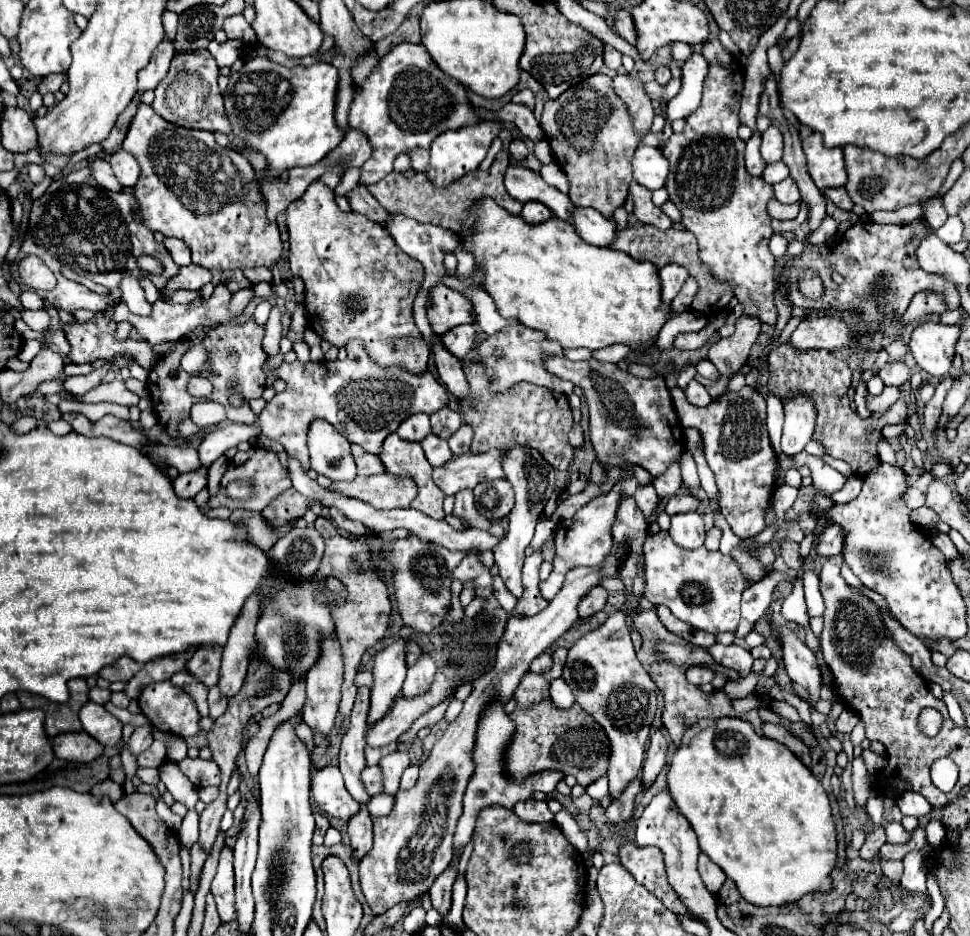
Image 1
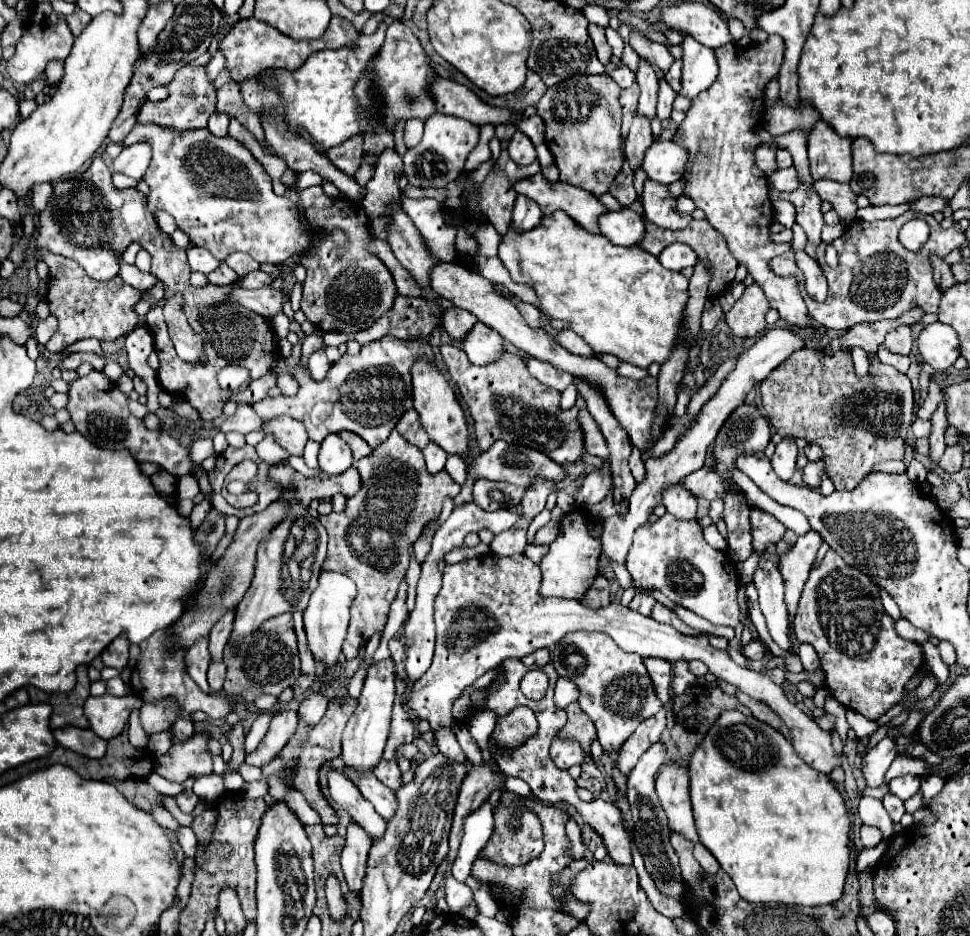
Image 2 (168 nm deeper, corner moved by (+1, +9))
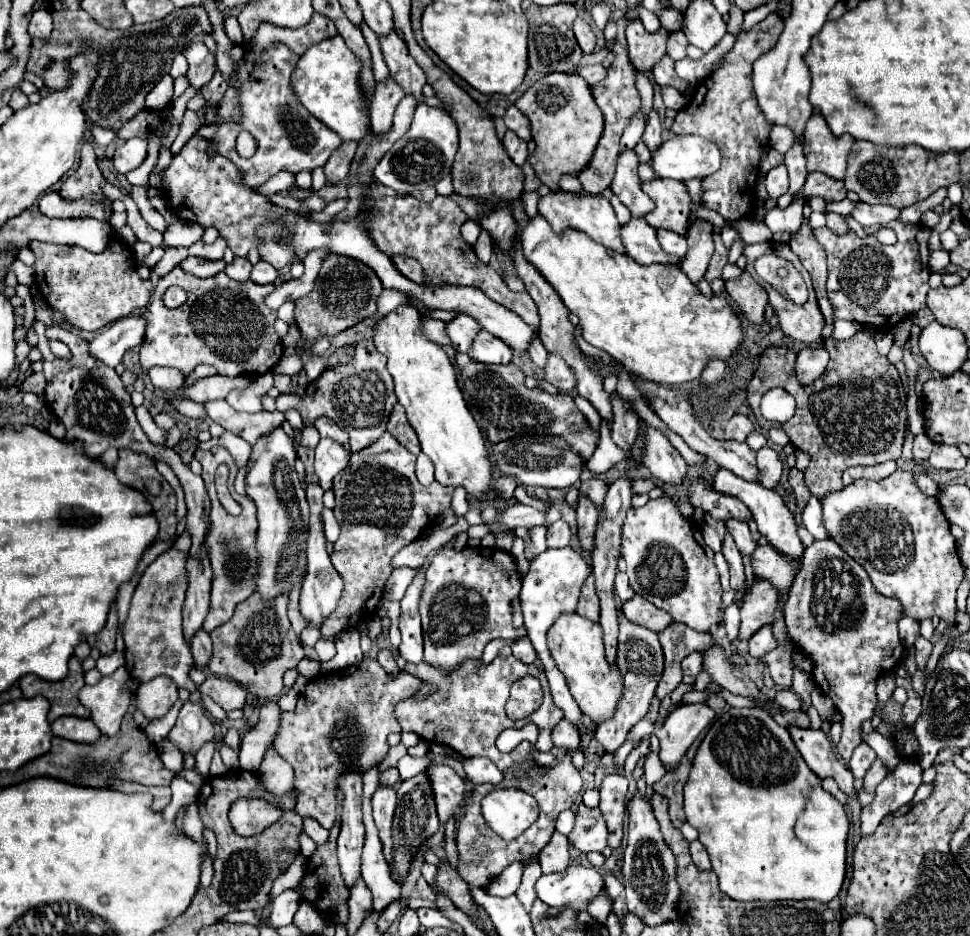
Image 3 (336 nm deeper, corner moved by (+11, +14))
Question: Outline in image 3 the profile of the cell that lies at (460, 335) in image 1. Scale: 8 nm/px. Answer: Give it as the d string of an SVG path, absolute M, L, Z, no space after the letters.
M482 330L478 340L474 340L474 348L468 352L468 356L482 364L508 364L512 360L512 348L490 332Z

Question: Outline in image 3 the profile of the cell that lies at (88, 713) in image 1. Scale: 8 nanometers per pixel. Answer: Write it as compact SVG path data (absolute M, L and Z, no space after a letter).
M122 666L114 674L102 676L98 684L86 684L78 694L80 702L90 710L92 720L98 724L102 734L114 736L120 730L122 718L132 702L132 694L124 688L128 678L128 670Z

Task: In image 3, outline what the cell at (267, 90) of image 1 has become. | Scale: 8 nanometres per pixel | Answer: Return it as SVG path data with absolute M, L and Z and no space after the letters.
M334 36L306 50L292 76L292 88L298 100L302 102L302 106L312 116L322 120L328 128L338 132L342 140L358 142L370 130L370 118L366 118L368 102L366 102L366 94L362 92L360 76L358 76L360 70L362 70L362 62L348 50L348 46L340 36Z

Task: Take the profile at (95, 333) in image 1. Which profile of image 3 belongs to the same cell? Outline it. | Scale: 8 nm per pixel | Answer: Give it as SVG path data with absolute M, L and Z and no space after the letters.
M116 232L110 234L108 246L102 254L88 252L80 246L70 244L48 244L48 242L30 242L30 250L36 256L34 264L34 284L42 298L56 310L60 310L68 324L84 330L96 332L120 318L130 316L136 310L144 310L150 302L152 284L142 280L136 272L136 258Z

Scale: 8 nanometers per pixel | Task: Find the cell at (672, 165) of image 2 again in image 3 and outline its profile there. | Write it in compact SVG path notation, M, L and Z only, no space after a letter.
M674 136L652 156L654 172L660 178L690 180L704 178L720 170L722 154L718 146L702 136Z

